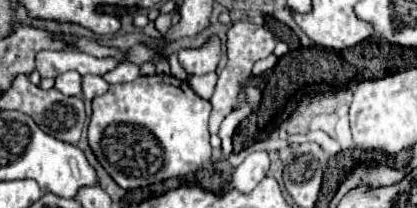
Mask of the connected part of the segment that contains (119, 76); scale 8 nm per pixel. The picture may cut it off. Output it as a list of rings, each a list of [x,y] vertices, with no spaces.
[[[120,63],[114,71],[104,75],[104,79],[108,83],[124,83],[124,81],[132,81],[136,77],[140,77],[140,67],[134,63]]]

